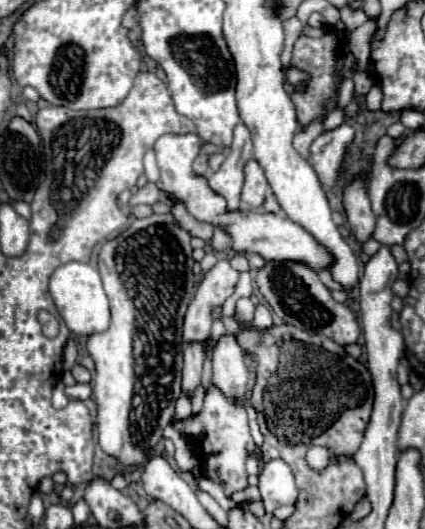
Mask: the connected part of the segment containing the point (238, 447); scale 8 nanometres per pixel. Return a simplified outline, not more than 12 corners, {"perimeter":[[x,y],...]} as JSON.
{"perimeter":[[214,385],[174,427],[196,441],[206,477],[248,487],[248,413]]}

